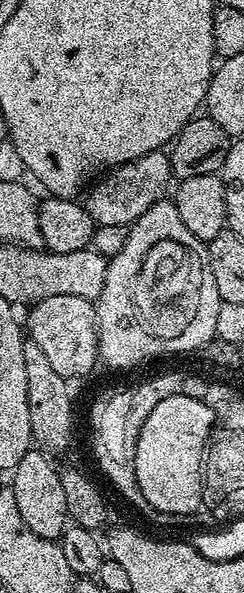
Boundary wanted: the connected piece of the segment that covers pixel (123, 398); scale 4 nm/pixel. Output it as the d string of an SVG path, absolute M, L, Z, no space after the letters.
M152 376L145 378L144 381L122 387L114 390L112 393L100 396L92 405L90 411L90 429L92 431L92 453L96 459L96 463L101 473L108 479L109 483L116 489L117 493L134 508L138 509L148 520L164 527L174 527L180 525L182 527L190 527L196 522L193 515L172 515L162 513L160 510L154 509L148 501L145 494L142 493L141 486L138 485L137 479L137 443L138 437L141 435L142 426L146 423L146 417L150 417L150 413L154 411L154 403L158 399L158 381Z

